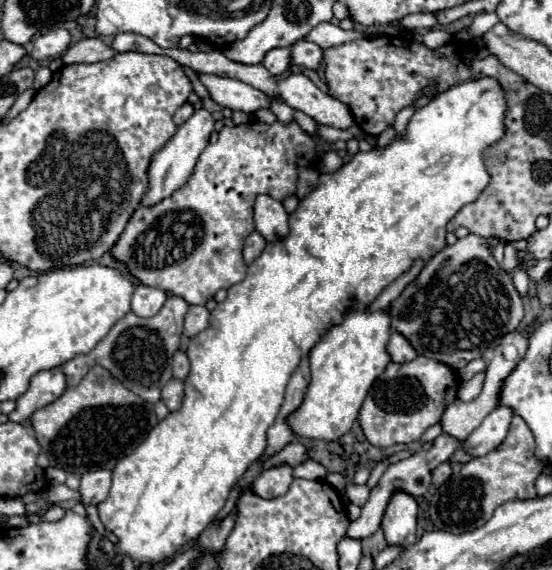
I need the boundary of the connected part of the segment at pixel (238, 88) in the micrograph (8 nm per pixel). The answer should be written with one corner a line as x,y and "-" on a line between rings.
200,73
198,79
208,89
210,97
220,105
236,111
244,111
248,115
256,113
262,107
268,107
272,97
264,95
262,91
250,87
248,83
242,83
238,79
230,77
218,77
218,75
204,75

